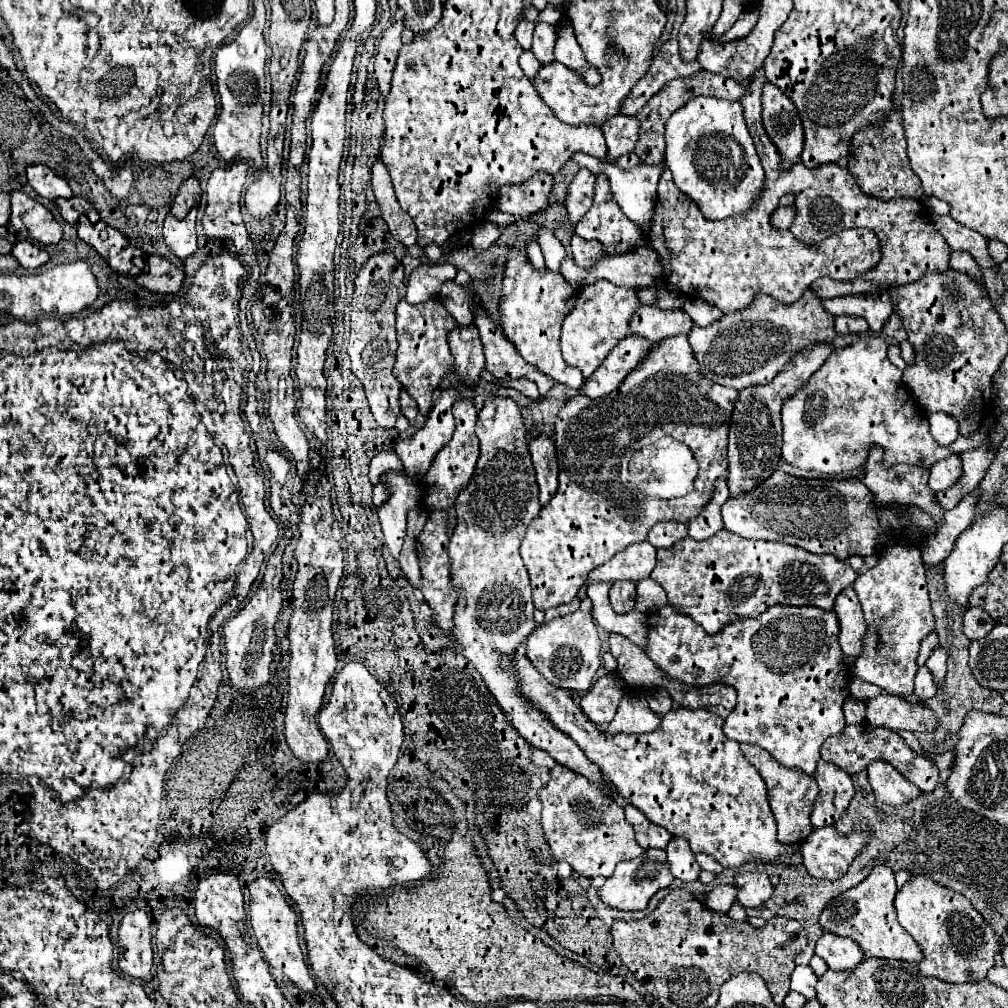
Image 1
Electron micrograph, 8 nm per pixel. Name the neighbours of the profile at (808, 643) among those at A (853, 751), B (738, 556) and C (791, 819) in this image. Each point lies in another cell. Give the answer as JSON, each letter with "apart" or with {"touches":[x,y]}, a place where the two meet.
{"A":{"touches":[828,738]},"B":{"touches":[744,618]},"C":{"touches":[775,759]}}

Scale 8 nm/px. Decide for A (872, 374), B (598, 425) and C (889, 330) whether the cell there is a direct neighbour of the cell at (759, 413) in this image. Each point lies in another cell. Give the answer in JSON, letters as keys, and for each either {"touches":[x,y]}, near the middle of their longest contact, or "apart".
{"A":{"touches":[792,396]},"B":{"touches":[727,432]},"C":"apart"}

